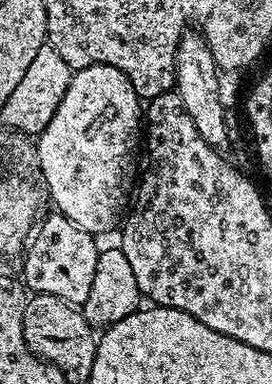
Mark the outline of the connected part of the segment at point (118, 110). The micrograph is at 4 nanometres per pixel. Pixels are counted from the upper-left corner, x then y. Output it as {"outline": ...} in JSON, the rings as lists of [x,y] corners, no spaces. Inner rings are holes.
{"outline":[[[91,66],[75,71],[50,124],[46,124],[36,142],[51,205],[53,202],[59,213],[90,235],[101,236],[107,230],[115,231],[121,225],[138,174],[136,137],[139,134],[141,137],[142,100],[121,70],[113,66]]]}

